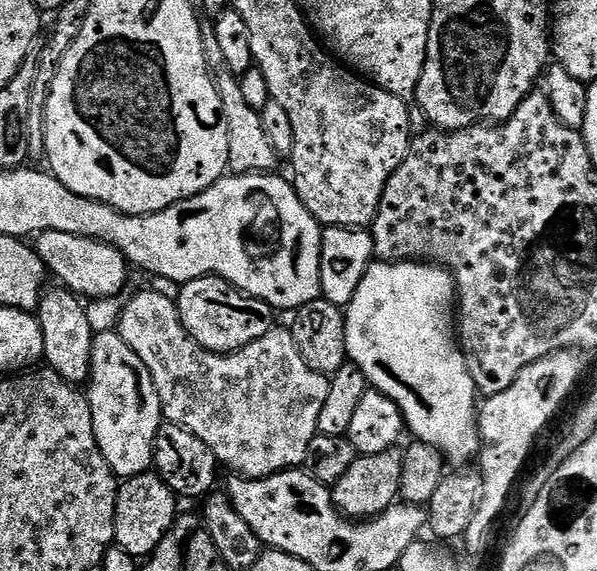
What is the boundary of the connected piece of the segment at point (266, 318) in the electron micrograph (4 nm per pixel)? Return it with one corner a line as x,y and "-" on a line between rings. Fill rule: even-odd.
197,278
191,282
181,283
179,294
176,294
180,320
196,340
208,352
231,354
264,336
275,329
276,311
264,300
253,298
251,294
243,294
232,283
223,278

